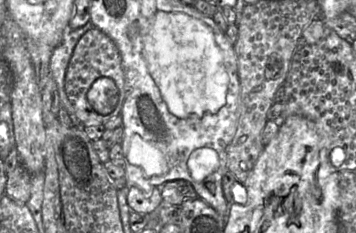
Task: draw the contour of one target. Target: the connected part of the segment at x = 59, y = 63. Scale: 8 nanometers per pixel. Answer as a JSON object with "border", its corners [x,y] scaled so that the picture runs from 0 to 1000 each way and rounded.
{"border":[[[256,90],[219,124],[191,124],[171,185],[152,206],[140,249],[138,283],[143,326],[157,356],[171,451],[191,485],[205,485],[211,476],[183,391],[183,322],[188,288],[213,189],[228,155],[242,142],[236,133],[253,112],[261,112]]]}

